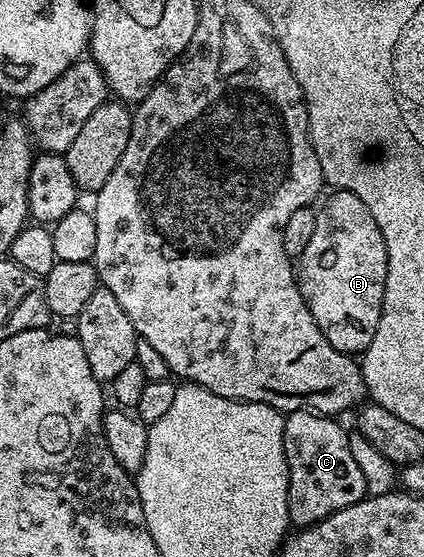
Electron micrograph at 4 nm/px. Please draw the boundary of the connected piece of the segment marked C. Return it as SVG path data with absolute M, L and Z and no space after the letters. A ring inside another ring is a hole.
M298 409L286 414L283 418L283 446L289 475L287 515L292 526L315 525L321 519L325 519L353 503L362 501L364 497L368 496L365 476L362 475L356 460L350 454L348 430L343 430L335 421L338 420L334 416L312 413L310 409Z

